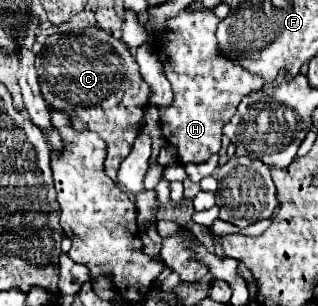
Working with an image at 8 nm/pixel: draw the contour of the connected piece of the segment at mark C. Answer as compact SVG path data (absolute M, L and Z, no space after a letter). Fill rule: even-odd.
M90 26L70 34L52 34L44 42L42 50L36 54L36 70L38 70L38 82L42 88L42 98L46 100L46 104L54 106L54 110L62 110L64 114L68 114L74 130L96 132L106 142L108 156L104 162L104 170L116 182L118 168L132 150L132 144L140 132L140 120L144 116L144 108L152 94L126 42L116 40L112 34L104 32L98 26Z

